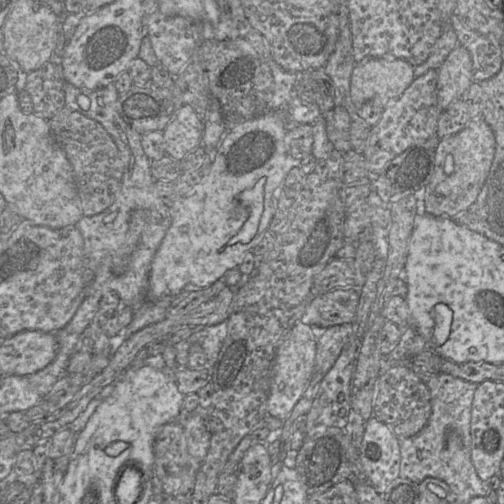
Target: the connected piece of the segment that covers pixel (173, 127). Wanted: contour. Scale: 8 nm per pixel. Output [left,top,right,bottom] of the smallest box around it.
[163,105,204,160]

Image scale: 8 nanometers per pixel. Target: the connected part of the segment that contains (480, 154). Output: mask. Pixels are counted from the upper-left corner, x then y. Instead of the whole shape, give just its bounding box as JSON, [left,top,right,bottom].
[424,118,495,218]

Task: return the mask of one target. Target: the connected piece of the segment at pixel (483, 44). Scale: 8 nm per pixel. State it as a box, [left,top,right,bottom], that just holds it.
[448,14,503,81]

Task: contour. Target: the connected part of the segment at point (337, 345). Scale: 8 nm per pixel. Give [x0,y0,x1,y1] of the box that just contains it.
[312,324,352,375]

